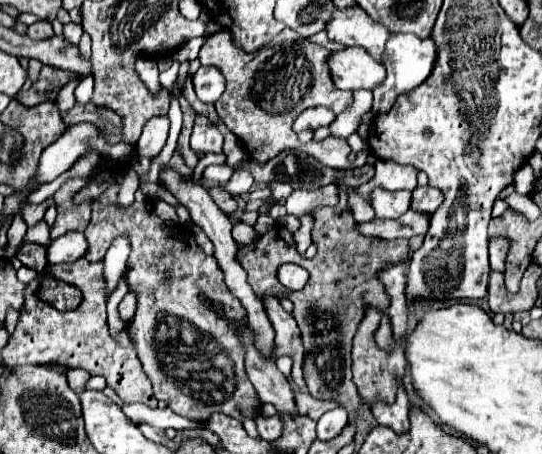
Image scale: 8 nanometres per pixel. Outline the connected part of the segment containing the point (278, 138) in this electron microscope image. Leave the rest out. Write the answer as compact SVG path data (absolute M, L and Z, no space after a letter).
M284 29L260 51L244 53L234 47L228 31L216 31L200 49L200 65L216 67L226 77L226 91L216 101L216 111L226 127L244 143L248 157L264 165L284 149L304 151L332 169L354 169L366 163L368 153L354 153L346 139L328 137L324 141L300 143L292 131L296 115L308 107L324 105L332 111L344 111L352 103L352 91L342 91L332 83L328 69L330 51L300 37L292 29Z

